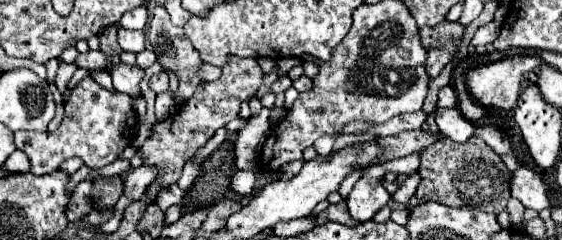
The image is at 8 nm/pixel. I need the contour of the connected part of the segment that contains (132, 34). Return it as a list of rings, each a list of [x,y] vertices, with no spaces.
[[[121,29],[119,31],[119,45],[123,51],[131,53],[141,53],[145,47],[145,33],[143,31],[131,31],[131,29]]]

